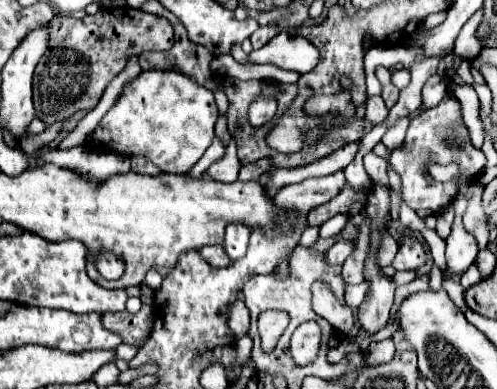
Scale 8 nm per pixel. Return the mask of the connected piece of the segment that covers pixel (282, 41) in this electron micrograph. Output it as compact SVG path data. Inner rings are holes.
M278 33L262 49L250 53L252 63L270 63L280 69L308 73L316 67L320 55L318 49L300 35Z

